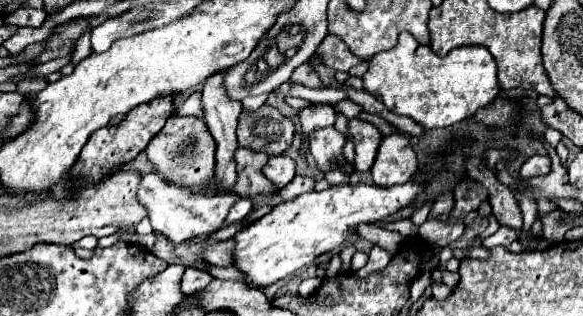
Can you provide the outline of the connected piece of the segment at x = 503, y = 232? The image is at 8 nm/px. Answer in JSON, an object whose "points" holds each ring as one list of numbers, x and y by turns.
{"points":[[499,227,497,233,489,235,483,239,483,247,491,249,491,247,497,247,497,245,503,245,503,247,509,247,513,241,517,239,517,231,515,229,509,229,509,227]]}

